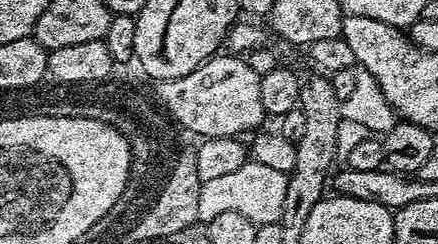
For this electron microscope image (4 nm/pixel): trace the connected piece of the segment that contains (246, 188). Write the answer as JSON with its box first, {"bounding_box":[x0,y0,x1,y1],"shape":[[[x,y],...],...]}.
{"bounding_box":[197,162,288,225],"shape":[[[247,162],[231,174],[222,174],[220,178],[214,178],[212,182],[200,185],[197,219],[208,222],[219,214],[230,212],[243,214],[243,218],[251,218],[251,222],[256,225],[278,223],[283,214],[283,194],[287,194],[288,181],[286,173],[271,166]]]}

